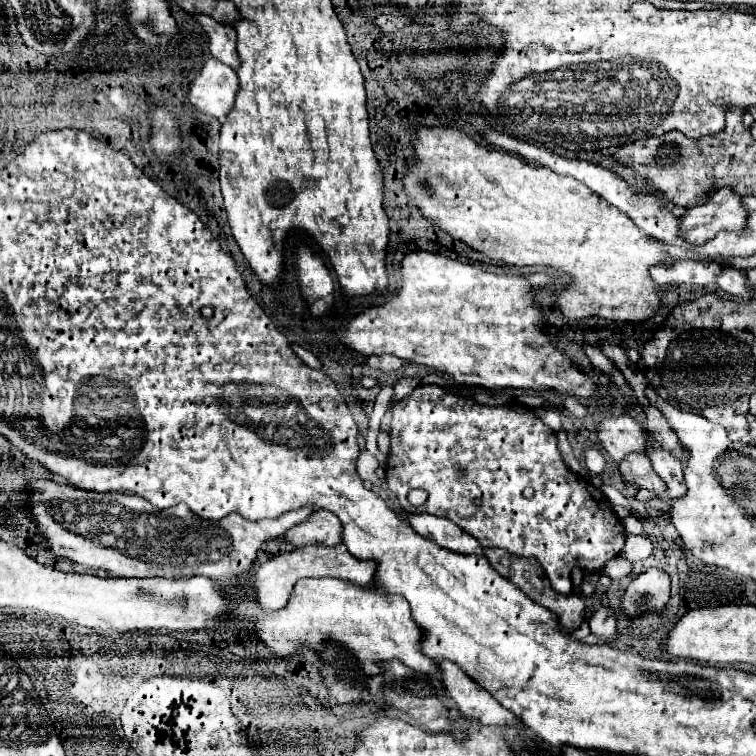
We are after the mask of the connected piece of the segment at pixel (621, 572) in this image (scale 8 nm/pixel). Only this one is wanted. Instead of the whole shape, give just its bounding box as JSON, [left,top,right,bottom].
[603,558,633,580]

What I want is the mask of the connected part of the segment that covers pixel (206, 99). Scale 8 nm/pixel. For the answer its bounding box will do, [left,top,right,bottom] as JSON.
[189,58,239,120]

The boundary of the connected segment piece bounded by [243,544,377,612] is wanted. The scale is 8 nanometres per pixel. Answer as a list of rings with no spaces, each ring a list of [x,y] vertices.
[[[313,544],[313,546],[303,546],[297,548],[293,552],[285,552],[279,554],[263,564],[259,564],[253,572],[251,572],[251,580],[243,582],[245,586],[251,586],[255,592],[255,600],[259,602],[259,606],[267,612],[275,612],[287,606],[293,586],[299,578],[323,578],[323,576],[333,576],[333,578],[341,578],[341,580],[351,580],[363,588],[371,586],[375,582],[375,560],[357,560],[353,554],[349,554],[349,550],[339,544],[339,546],[323,546],[323,544]]]

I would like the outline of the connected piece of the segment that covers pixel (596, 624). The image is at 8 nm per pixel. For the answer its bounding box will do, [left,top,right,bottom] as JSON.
[589,606,617,642]

